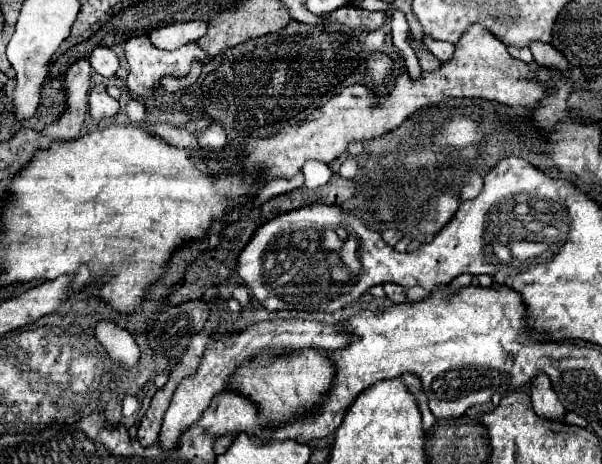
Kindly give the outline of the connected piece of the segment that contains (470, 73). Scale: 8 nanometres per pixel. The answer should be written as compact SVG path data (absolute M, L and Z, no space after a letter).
M468 25L468 31L460 35L460 41L454 47L456 49L452 59L444 61L436 71L422 71L418 79L410 79L406 69L400 69L396 73L394 85L386 95L376 95L364 85L352 85L334 95L324 107L308 115L308 119L282 129L276 137L250 139L248 143L244 143L248 145L246 165L258 165L268 179L290 179L302 169L306 161L316 159L322 163L332 163L346 151L348 141L376 139L388 131L394 131L414 111L432 103L440 103L448 97L478 97L492 99L510 107L534 107L546 95L546 89L538 81L528 79L528 75L532 75L538 65L526 65L510 57L506 45L500 43L482 25Z

